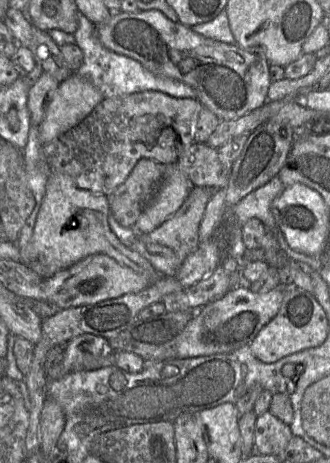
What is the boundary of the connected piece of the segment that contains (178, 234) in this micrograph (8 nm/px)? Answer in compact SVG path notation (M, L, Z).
M194 187L174 215L155 230L142 235L151 242L170 247L185 259L200 244L200 224L213 190Z

